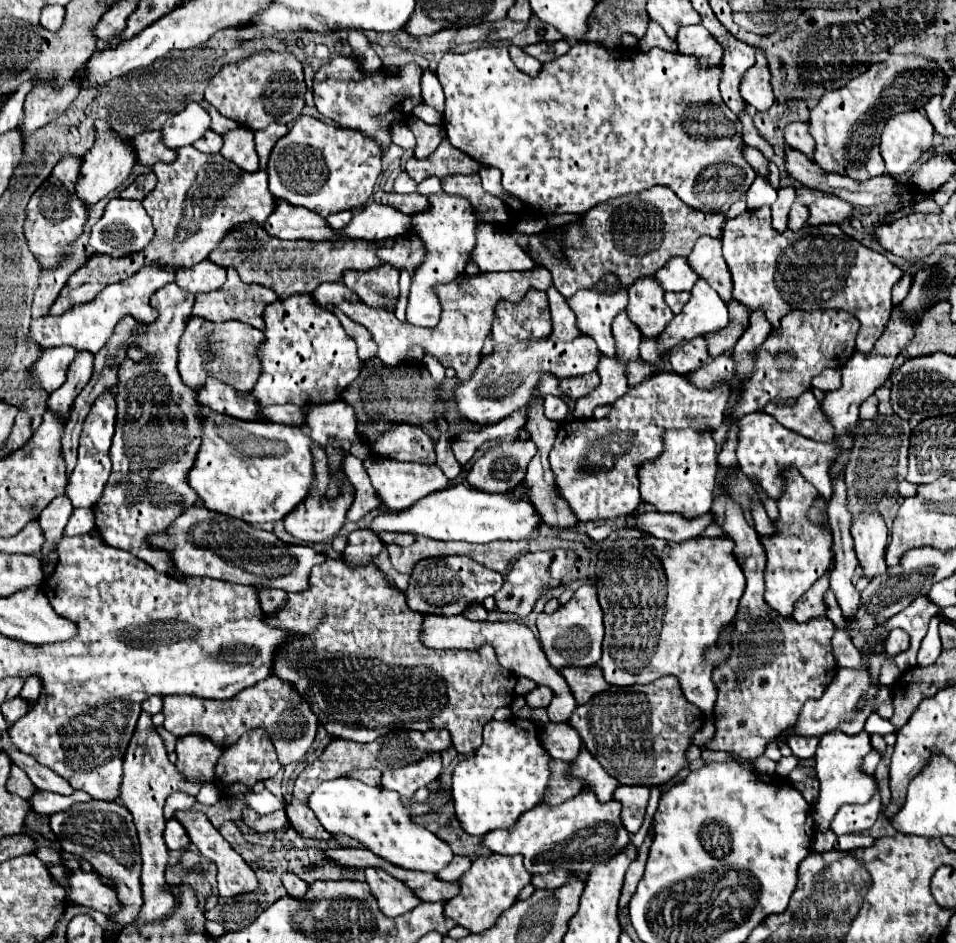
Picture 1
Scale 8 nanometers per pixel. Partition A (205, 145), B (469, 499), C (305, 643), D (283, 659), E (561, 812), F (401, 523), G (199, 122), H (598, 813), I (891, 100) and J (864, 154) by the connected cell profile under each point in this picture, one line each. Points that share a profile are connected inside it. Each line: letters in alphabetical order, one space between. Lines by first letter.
A
B F
C D
E H
G
I J

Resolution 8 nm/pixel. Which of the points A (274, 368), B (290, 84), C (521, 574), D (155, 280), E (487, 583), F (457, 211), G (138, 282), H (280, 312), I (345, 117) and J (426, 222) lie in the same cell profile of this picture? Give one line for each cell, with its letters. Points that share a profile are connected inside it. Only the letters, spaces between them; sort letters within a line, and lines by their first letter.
A H
B
C
D G
E
F J
I

